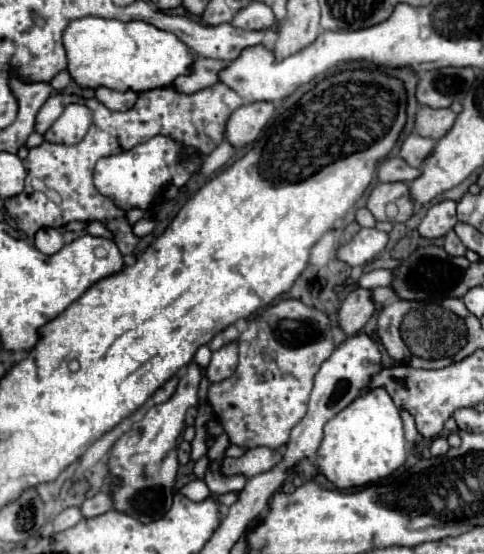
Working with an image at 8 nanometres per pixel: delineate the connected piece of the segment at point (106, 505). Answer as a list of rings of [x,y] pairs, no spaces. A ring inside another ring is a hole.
[[[101,490],[81,504],[81,514],[83,514],[83,518],[95,518],[95,516],[111,510],[111,506],[113,506],[113,502],[111,502],[109,494],[105,490]]]

